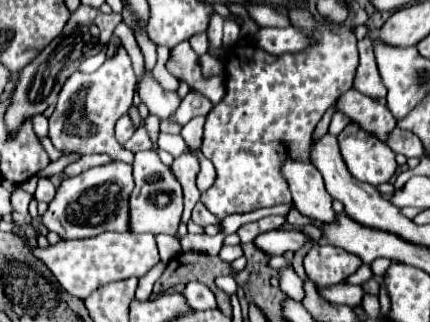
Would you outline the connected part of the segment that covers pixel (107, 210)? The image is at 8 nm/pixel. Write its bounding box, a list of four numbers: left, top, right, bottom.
[41,162,135,238]

